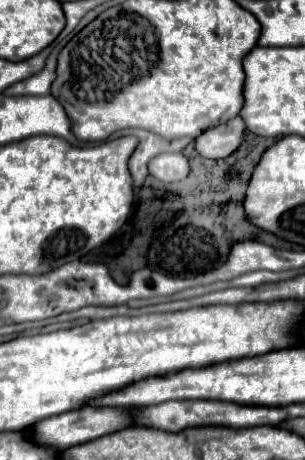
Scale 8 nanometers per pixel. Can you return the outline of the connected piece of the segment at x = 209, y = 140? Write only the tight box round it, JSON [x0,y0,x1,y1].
[195,116,245,160]

